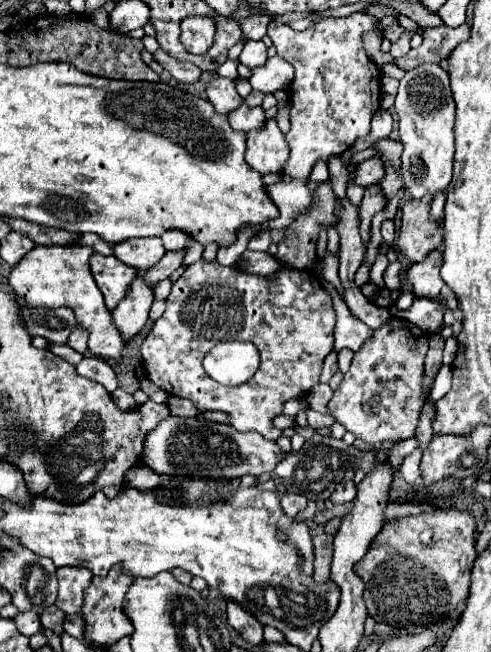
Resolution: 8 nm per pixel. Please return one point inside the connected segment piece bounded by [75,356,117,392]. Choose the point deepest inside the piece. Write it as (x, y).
(91, 367)

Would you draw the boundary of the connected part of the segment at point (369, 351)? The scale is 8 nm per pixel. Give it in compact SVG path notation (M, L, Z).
M393 318L391 324L383 324L383 328L375 330L373 338L355 354L349 372L329 402L331 416L367 444L413 438L425 402L419 380L423 378L427 346L429 334L421 328L399 318Z

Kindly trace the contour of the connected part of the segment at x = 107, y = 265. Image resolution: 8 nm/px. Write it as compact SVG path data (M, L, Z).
M101 254L91 256L91 272L109 310L113 310L125 298L131 282L137 278L137 272L127 268L127 264L119 262L115 256Z

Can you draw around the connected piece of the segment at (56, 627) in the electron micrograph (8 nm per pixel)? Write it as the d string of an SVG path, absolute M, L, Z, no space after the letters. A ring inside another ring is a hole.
M49 606L49 608L45 608L41 614L39 614L39 618L41 618L41 626L43 628L49 628L49 630L53 630L53 632L63 632L63 612L61 610L55 610L55 606Z

